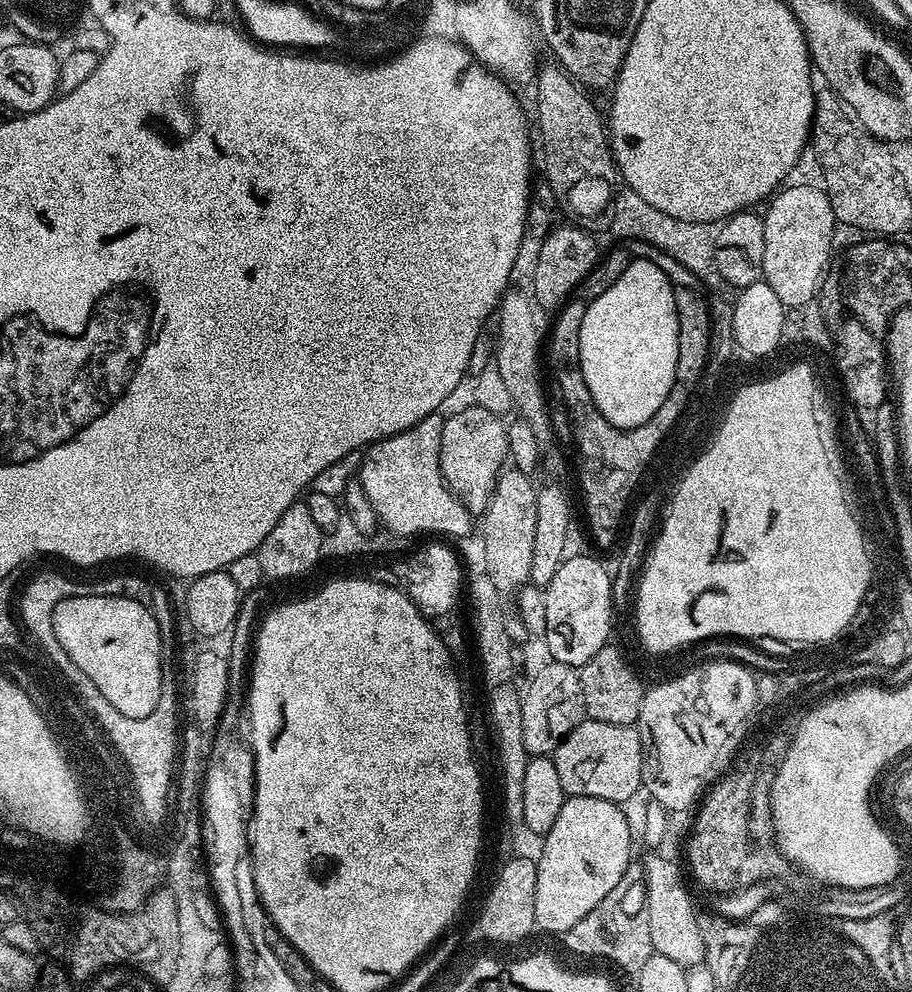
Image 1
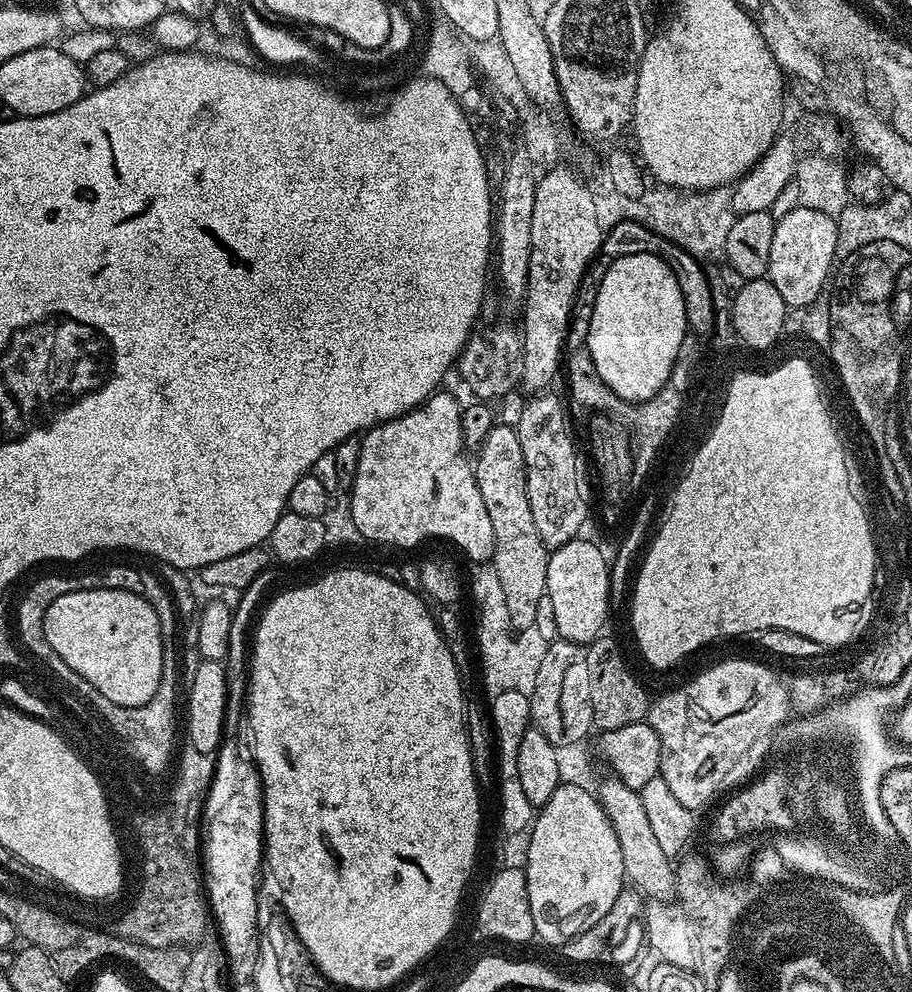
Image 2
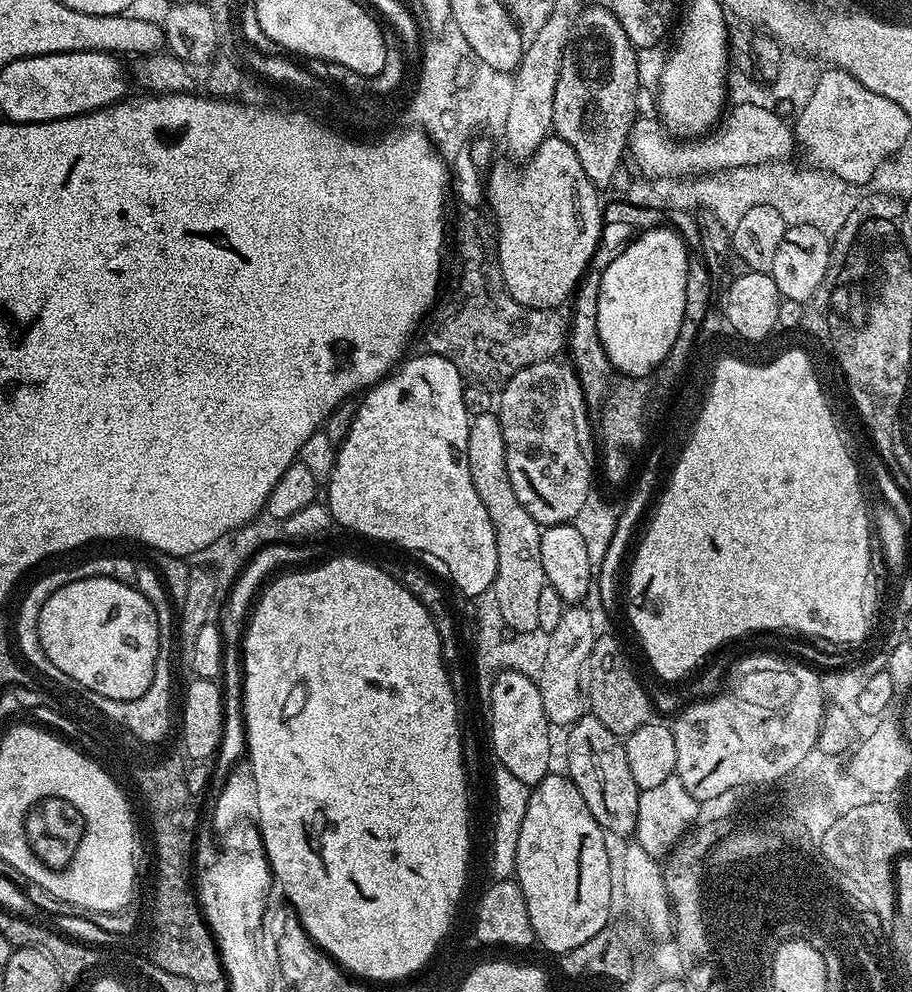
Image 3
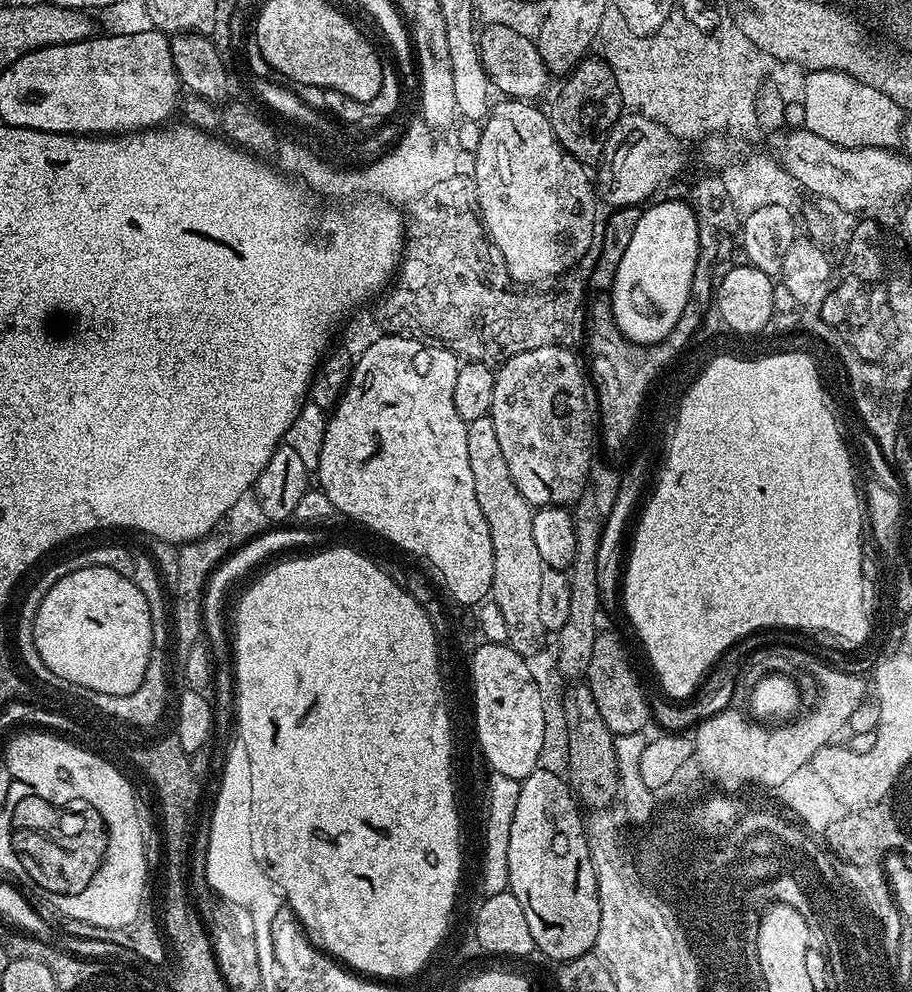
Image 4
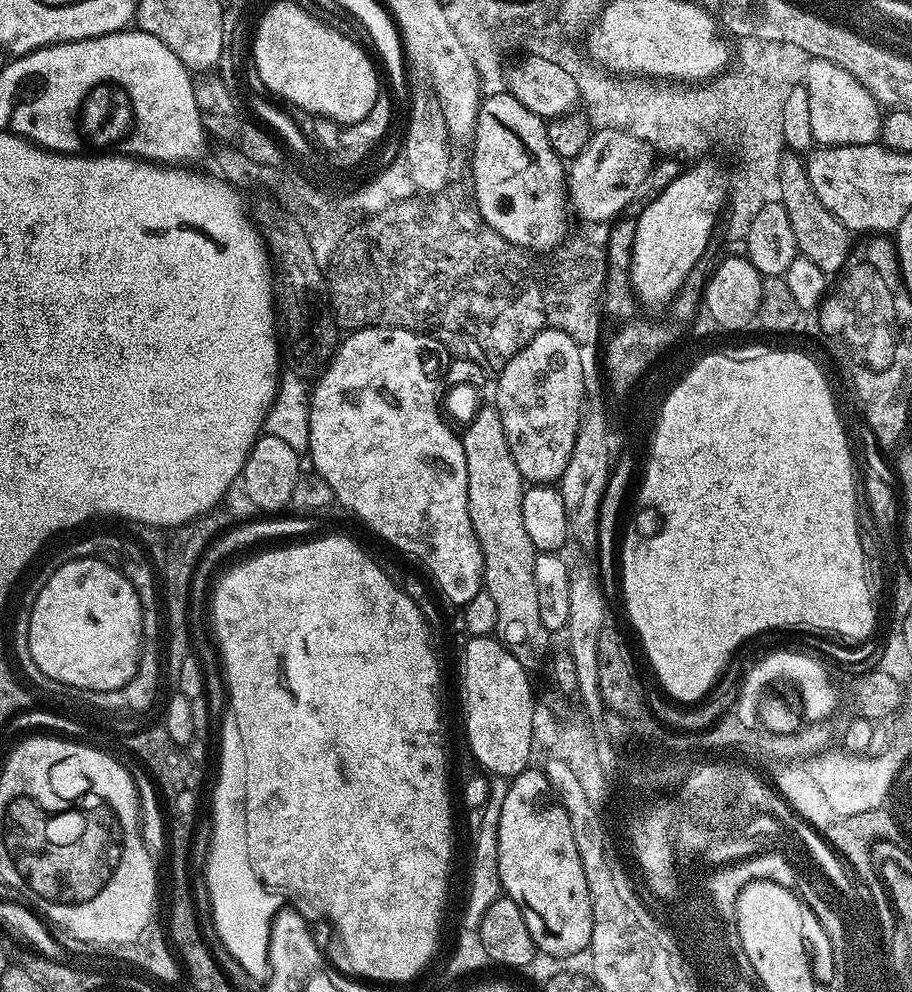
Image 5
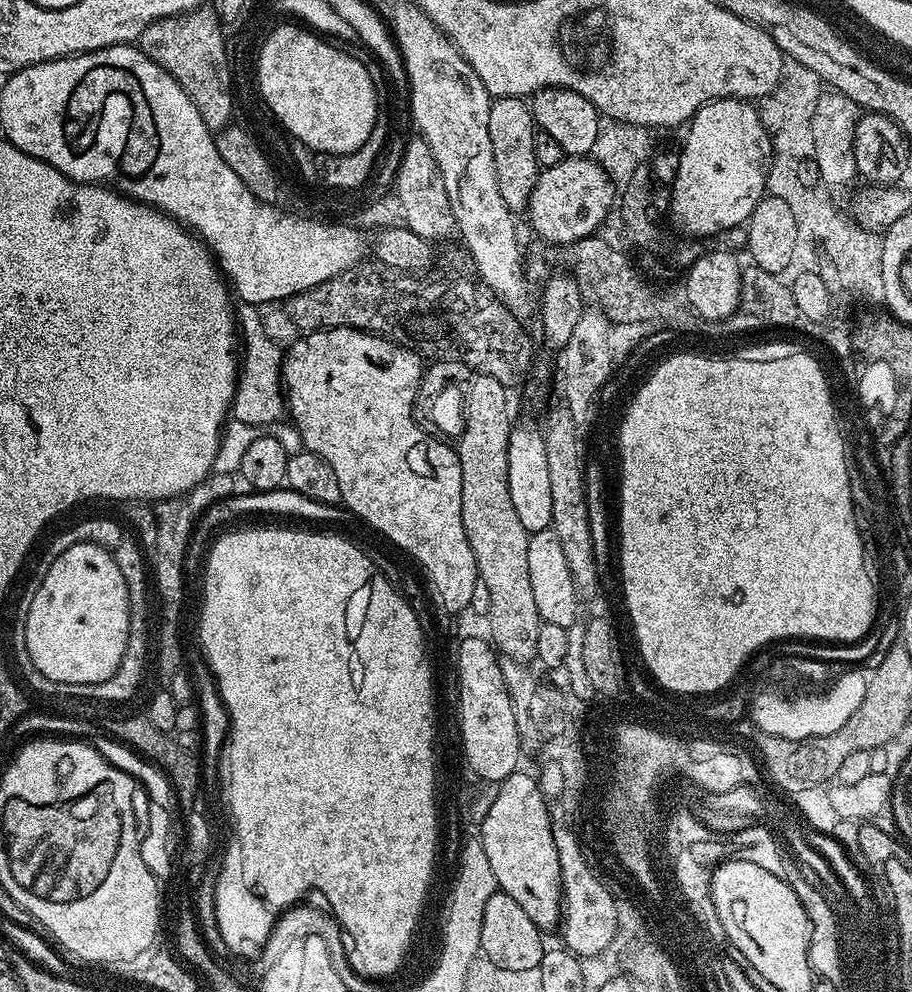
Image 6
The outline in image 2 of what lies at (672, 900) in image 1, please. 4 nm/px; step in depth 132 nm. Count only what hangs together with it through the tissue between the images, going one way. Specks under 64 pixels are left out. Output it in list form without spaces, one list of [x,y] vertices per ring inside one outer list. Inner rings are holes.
[[[608,774],[601,784],[600,782],[601,780],[595,785],[594,795],[618,834],[625,875],[648,896],[668,896],[666,894],[677,889],[677,875],[671,859],[664,855],[662,846],[651,829],[650,818],[646,815],[639,791],[626,786],[626,782],[615,774]]]

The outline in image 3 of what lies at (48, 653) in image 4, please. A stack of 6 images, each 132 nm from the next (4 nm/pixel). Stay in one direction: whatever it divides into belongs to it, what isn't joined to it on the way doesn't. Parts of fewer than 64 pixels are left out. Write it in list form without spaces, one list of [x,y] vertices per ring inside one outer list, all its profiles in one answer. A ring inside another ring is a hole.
[[[87,576],[54,590],[54,594],[46,598],[46,606],[42,606],[40,618],[44,621],[40,626],[40,634],[42,648],[46,652],[49,654],[65,652],[80,664],[88,660],[92,679],[83,681],[87,689],[94,690],[106,698],[122,700],[137,700],[142,698],[142,694],[146,694],[146,690],[150,690],[150,682],[154,678],[154,666],[158,662],[160,627],[156,606],[152,605],[137,587],[124,585],[114,578]],[[48,620],[61,620],[64,623],[64,636],[60,636],[58,629],[51,628]]]

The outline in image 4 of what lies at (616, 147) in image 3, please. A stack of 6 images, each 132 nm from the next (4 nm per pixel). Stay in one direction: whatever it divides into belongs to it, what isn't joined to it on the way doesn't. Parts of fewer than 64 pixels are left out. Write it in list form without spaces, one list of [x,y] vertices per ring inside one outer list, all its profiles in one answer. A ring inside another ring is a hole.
[[[588,58],[572,69],[556,96],[556,105],[550,111],[552,129],[558,142],[575,160],[585,166],[595,165],[604,154],[604,143],[608,141],[608,134],[616,125],[616,119],[622,115],[620,91],[616,89],[612,69],[603,59],[595,59]]]

